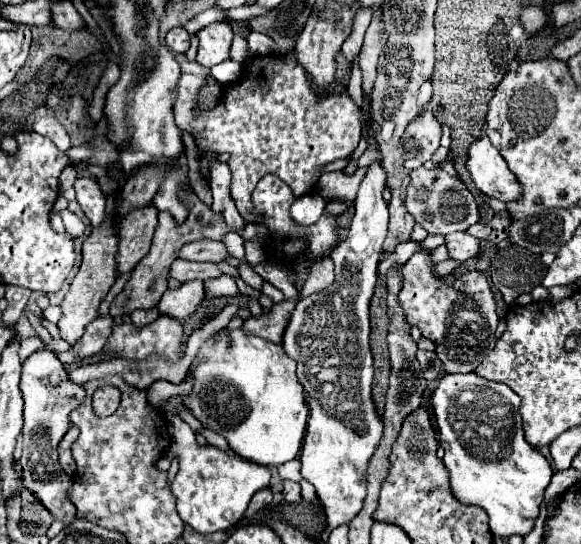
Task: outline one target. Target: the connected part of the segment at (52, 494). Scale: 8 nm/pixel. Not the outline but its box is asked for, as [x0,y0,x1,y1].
[20,351,82,525]

